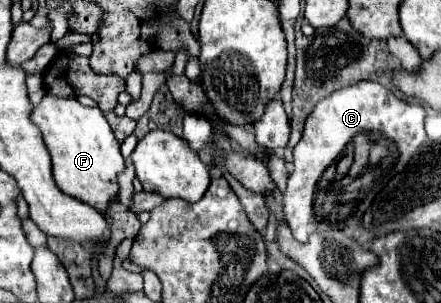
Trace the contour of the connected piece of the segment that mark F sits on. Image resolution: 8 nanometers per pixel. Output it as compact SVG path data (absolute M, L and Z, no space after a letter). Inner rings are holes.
M45 95L37 109L33 109L31 119L41 129L43 141L51 153L57 187L97 211L107 213L111 201L119 195L117 177L125 171L125 159L103 113L97 107L83 107L77 99Z

